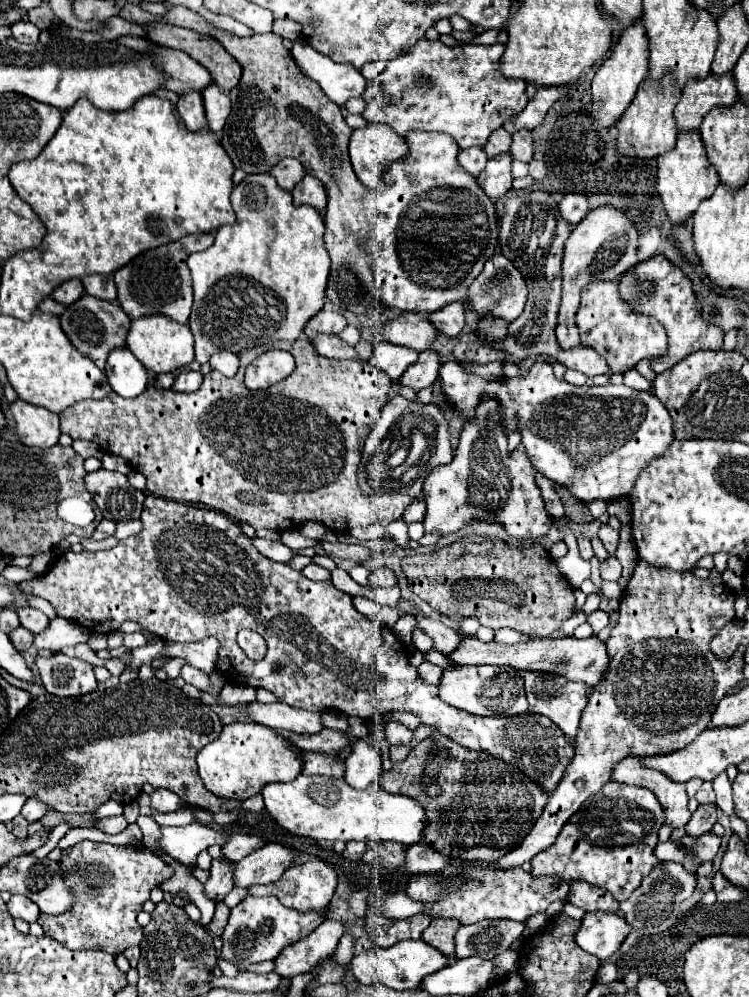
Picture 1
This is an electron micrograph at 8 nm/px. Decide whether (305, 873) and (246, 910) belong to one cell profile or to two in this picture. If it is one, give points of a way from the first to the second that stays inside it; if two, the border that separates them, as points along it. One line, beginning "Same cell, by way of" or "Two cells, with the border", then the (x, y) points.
Two cells, with the border (249, 895), (261, 896), (265, 894), (275, 896), (284, 906), (294, 908), (294, 910), (303, 913), (312, 911), (324, 912), (327, 910)

